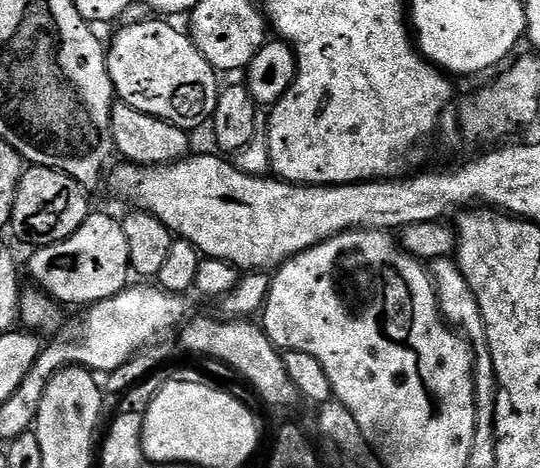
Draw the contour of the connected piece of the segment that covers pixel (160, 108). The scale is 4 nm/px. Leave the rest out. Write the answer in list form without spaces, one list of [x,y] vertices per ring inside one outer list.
[[[150,18],[154,19],[128,24],[106,47],[108,77],[112,77],[115,96],[132,109],[168,121],[187,133],[193,132],[193,127],[207,126],[207,116],[216,109],[219,72],[196,49],[185,30],[177,31],[165,18]]]

